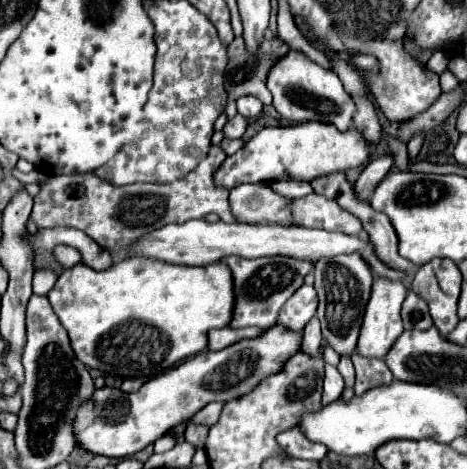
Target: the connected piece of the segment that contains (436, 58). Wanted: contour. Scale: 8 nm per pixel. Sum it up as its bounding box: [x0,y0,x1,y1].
[426,48,449,75]

